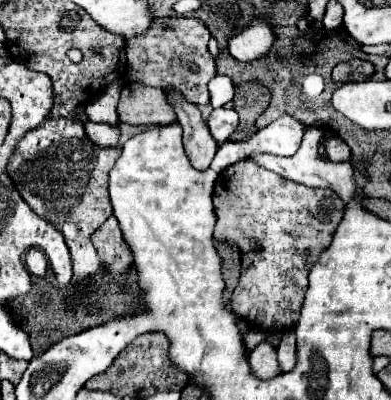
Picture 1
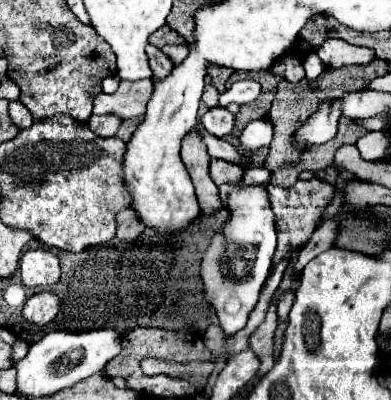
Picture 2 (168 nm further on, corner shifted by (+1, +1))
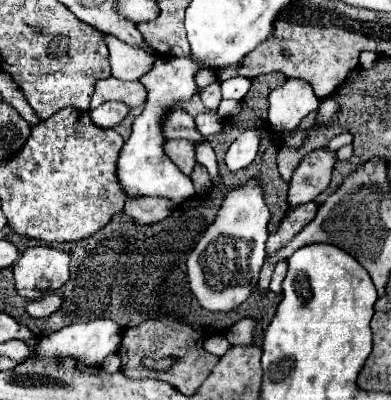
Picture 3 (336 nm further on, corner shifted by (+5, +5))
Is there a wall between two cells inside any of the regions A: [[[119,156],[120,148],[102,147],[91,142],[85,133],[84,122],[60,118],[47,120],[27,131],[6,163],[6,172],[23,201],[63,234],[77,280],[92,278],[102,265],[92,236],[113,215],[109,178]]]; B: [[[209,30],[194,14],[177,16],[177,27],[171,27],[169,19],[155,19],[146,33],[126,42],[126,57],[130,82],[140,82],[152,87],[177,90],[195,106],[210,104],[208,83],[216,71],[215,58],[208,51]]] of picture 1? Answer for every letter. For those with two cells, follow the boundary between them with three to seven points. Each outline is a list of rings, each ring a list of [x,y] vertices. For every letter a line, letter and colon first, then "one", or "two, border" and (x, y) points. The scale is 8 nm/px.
A: one
B: one

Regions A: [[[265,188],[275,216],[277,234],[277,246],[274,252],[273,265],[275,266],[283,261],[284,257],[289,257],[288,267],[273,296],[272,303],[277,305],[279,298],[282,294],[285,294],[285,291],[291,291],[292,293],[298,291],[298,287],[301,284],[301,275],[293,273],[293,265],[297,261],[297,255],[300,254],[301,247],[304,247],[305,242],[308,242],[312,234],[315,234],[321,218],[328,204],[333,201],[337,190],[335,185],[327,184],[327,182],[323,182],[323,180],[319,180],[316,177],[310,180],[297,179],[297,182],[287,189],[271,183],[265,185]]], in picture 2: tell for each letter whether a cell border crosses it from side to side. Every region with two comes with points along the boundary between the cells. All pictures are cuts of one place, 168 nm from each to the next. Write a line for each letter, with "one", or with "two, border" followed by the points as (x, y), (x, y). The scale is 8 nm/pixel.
A: one

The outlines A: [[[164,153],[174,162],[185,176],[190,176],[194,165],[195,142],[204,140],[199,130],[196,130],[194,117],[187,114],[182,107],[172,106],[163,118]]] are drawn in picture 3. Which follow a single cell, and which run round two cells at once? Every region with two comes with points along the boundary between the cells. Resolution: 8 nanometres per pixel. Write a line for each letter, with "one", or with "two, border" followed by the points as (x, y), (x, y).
A: two, border (165, 141), (173, 138), (184, 138), (194, 143)

